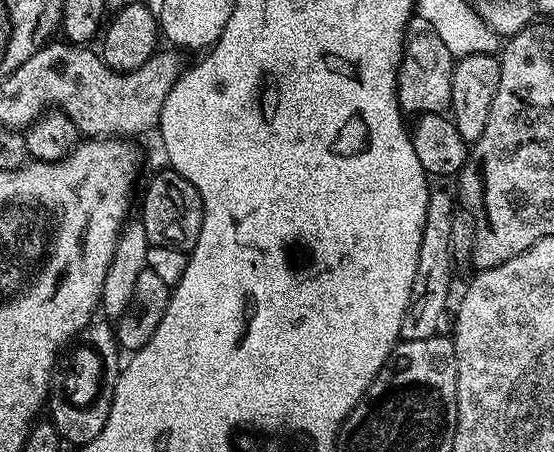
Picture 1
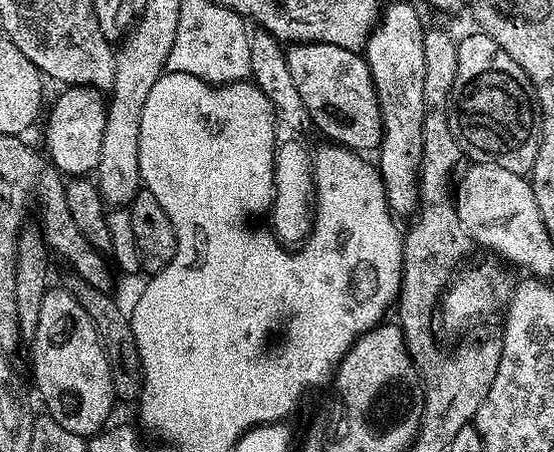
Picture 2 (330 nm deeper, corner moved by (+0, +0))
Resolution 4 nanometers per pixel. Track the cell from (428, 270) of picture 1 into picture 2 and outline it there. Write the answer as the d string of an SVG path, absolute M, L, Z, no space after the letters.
M406 2L386 4L364 47L383 124L376 165L383 180L383 189L386 190L388 208L398 218L415 215L420 203L422 121L425 118L423 79L426 75L422 38L425 31L412 5Z

